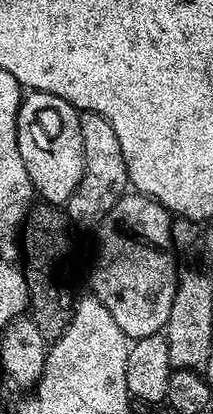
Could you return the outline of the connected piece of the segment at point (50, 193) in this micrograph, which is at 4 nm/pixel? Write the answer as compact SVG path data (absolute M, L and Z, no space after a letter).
M34 90L23 95L16 121L18 152L22 152L31 189L36 189L48 202L67 203L84 175L80 116L81 111L75 106L53 94Z

